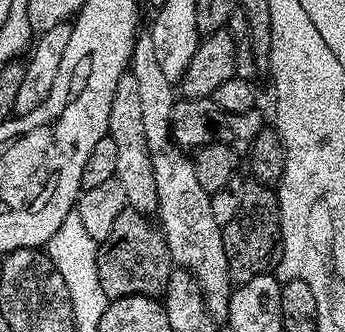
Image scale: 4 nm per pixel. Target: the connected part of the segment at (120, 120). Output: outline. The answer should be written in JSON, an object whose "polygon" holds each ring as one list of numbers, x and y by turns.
{"polygon":[[125,74,114,90,107,136,114,138,118,149,118,170,114,178,122,182,122,190,126,190,128,207,145,214,155,213,158,209,158,186,154,182,152,159,146,146,146,126,142,126,142,102,138,94,138,82,134,82,130,74]]}

